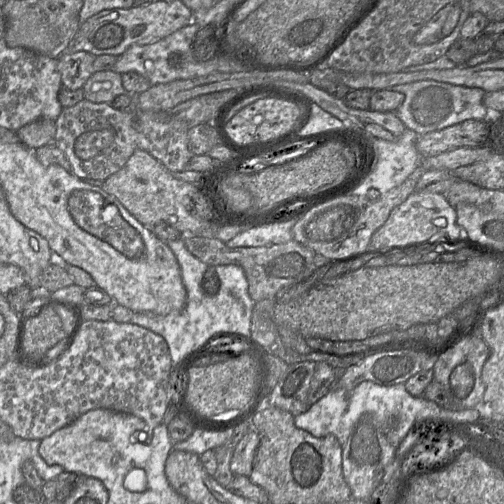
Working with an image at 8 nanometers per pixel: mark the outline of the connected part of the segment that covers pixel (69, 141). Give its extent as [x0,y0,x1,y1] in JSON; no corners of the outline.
[55,96,193,181]

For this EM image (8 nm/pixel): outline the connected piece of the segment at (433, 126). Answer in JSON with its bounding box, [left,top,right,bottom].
[388,80,487,135]

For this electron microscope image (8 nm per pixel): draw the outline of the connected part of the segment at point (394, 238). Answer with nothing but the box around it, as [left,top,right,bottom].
[369,192,465,250]

